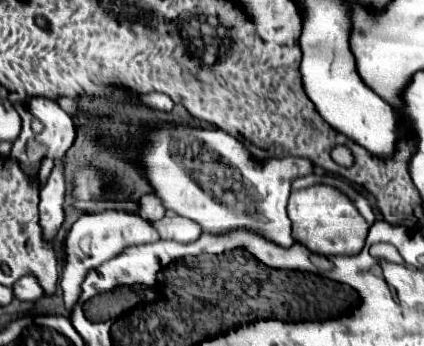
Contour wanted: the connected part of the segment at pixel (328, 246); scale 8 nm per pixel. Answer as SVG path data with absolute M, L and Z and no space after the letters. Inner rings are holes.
M315 184L303 190L295 190L289 196L287 214L293 222L293 238L315 254L321 256L355 256L363 250L369 234L369 224L355 208L355 204L337 188Z

